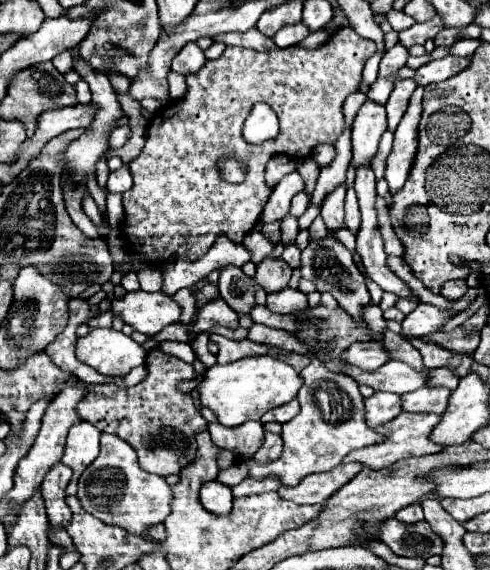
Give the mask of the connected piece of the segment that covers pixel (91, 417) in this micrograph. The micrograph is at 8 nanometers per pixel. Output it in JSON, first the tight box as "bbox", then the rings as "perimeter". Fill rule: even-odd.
{"bbox":[77,348,207,476],"perimeter":[[[159,348],[147,354],[145,366],[145,380],[133,388],[119,388],[115,384],[87,386],[87,396],[79,402],[77,414],[81,420],[87,420],[97,426],[99,432],[115,434],[127,444],[131,444],[145,472],[159,476],[179,474],[179,470],[183,470],[195,458],[195,434],[203,428],[207,430],[207,420],[195,408],[193,398],[177,390],[177,384],[181,380],[191,380],[197,374],[191,364],[185,364],[175,356],[167,356]],[[167,428],[171,428],[171,446],[165,438]]]}

